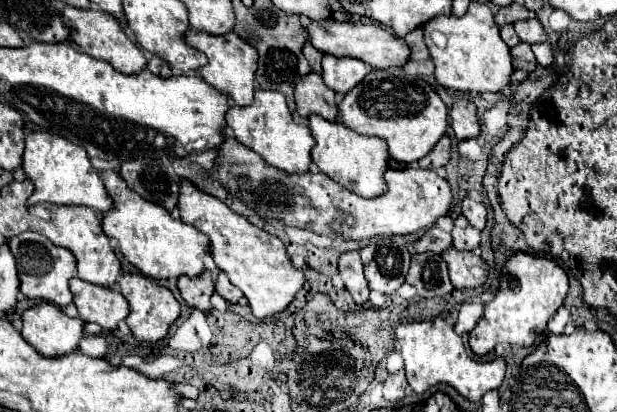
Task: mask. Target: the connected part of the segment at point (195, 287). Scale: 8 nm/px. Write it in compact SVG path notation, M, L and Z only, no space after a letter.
M209 272L201 274L201 278L179 278L177 286L179 286L181 298L183 298L191 308L197 308L197 310L201 310L201 312L205 312L205 314L211 310L209 298L211 298L213 292L215 292L215 284L213 284Z

